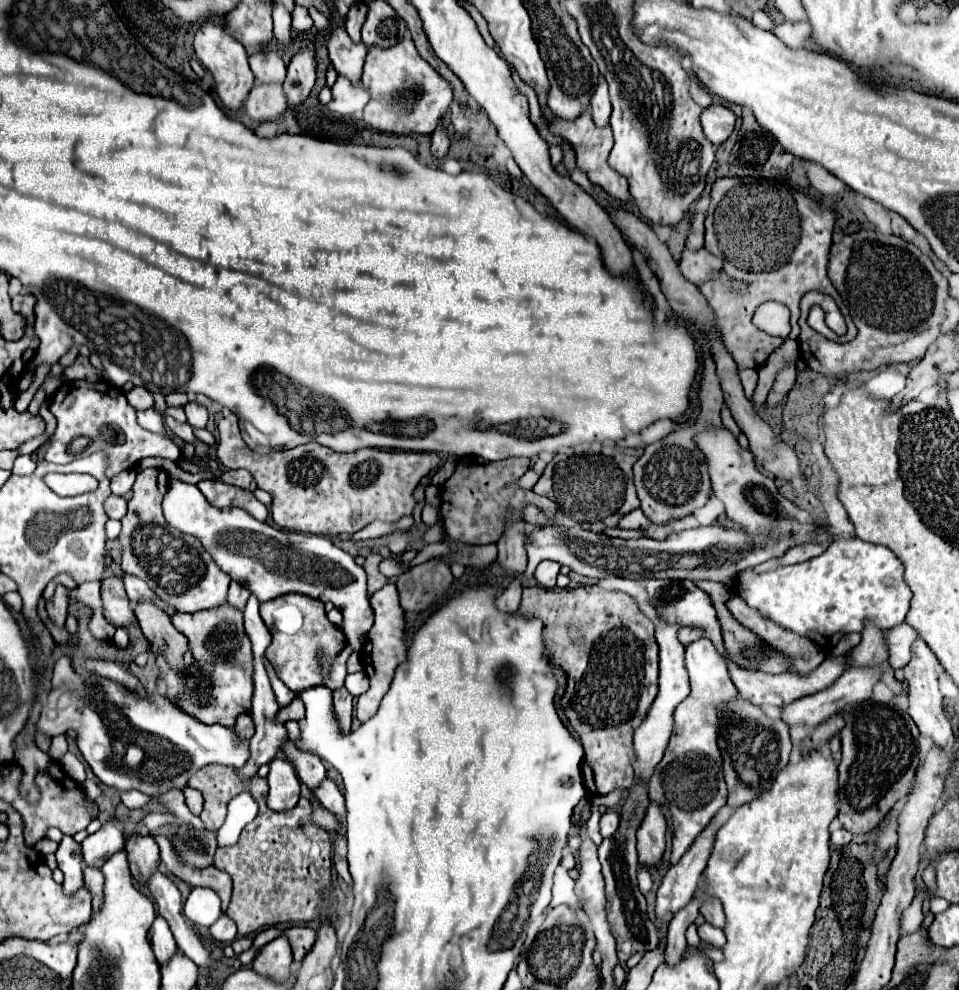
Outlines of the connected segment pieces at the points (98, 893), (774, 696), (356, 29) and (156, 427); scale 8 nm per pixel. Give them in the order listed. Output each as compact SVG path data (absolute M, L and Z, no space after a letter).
M84 867L84 881L86 881L86 889L92 895L92 907L94 911L98 911L98 907L102 905L102 885L104 885L104 875L100 869L94 867Z
M844 655L844 657L828 657L824 663L820 663L820 665L818 665L812 673L808 673L808 675L796 675L796 673L790 673L790 671L778 673L778 675L768 675L768 673L762 673L762 671L742 669L740 665L736 665L734 661L730 661L730 659L726 657L732 683L736 685L740 697L746 699L746 701L750 701L750 703L754 703L754 705L774 705L774 707L784 707L786 703L792 703L794 699L812 695L812 693L816 693L818 689L828 687L830 683L834 683L834 681L842 675L842 671L846 669L846 661L848 661L848 655Z
M364 1L356 3L356 5L348 11L346 31L348 31L348 35L352 37L354 43L360 41L360 29L362 29L362 25L364 25L364 21L366 21L366 11L368 11L368 7L366 7Z
M146 409L146 411L138 411L136 415L138 415L138 423L140 423L144 429L168 437L168 431L166 431L166 427L164 427L164 419L162 419L160 413L156 413L154 409Z

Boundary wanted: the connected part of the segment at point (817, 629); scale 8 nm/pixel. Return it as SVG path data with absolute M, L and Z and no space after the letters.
M858 537L834 541L822 555L798 565L780 565L764 573L746 569L738 575L732 591L750 607L756 607L762 617L808 637L824 651L848 633L862 633L868 619L878 629L904 623L912 599L912 591L904 581L902 561L888 547L866 543Z

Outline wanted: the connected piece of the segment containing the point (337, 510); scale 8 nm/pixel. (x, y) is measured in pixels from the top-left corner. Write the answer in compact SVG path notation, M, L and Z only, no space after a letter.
M228 413L218 423L218 447L216 457L226 469L248 469L258 483L260 489L272 495L270 517L278 529L296 531L296 533L312 533L322 537L336 537L336 535L354 535L356 531L364 529L368 523L380 521L398 521L404 515L412 515L414 511L414 497L412 491L416 485L440 465L440 457L436 453L406 453L406 451L384 451L384 449L358 449L352 453L336 453L328 447L318 443L298 445L294 449L274 451L268 455L258 455L242 441L238 431L238 417Z

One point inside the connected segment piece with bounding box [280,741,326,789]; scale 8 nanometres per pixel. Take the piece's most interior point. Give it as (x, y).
(309, 767)

